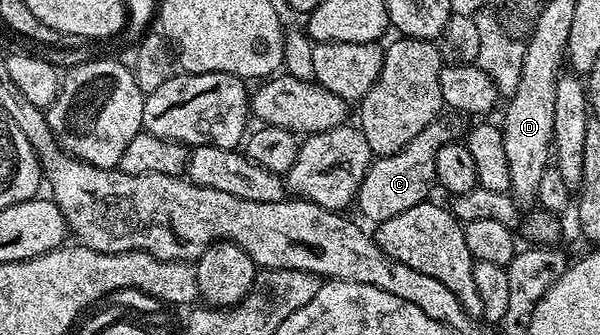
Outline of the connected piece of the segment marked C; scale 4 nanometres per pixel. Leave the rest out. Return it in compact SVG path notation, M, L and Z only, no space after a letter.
M442 124L424 127L424 131L420 131L420 135L400 151L371 160L356 198L356 209L371 223L392 219L392 215L400 215L400 211L408 211L408 207L416 207L431 196L430 188L436 185L436 155L442 145L455 140L453 131Z

